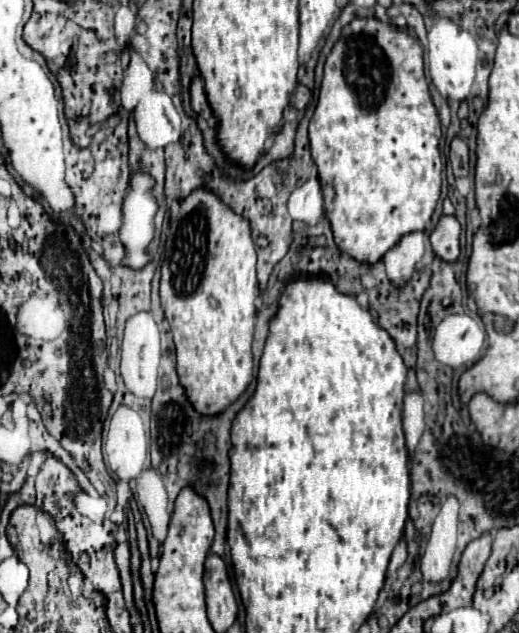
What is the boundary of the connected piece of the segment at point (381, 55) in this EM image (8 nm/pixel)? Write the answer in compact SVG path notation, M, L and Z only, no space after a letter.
M375 17L353 19L349 25L345 25L341 39L335 43L331 55L327 57L325 73L323 73L323 81L321 81L321 89L319 89L319 103L317 103L315 113L309 121L309 149L311 149L311 157L313 157L317 171L319 171L319 183L321 183L321 191L323 191L323 199L325 199L325 217L329 219L335 243L343 253L357 259L359 263L371 265L371 263L381 261L381 257L401 237L405 237L407 233L425 229L425 225L431 221L431 215L433 215L435 205L439 201L439 189L441 189L443 163L441 163L441 153L439 153L439 139L441 139L441 127L439 127L437 109L431 101L429 85L427 85L425 73L423 73L421 43L415 37L411 37L407 31L401 31L399 27L389 25L389 23L381 23Z

